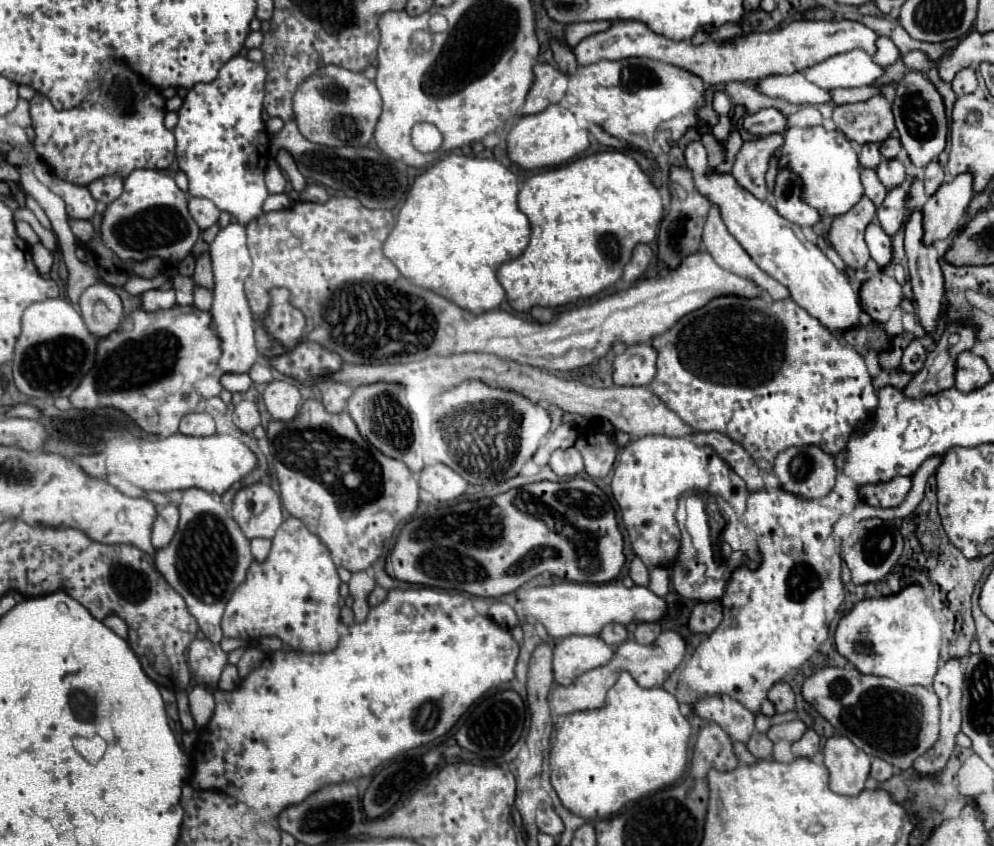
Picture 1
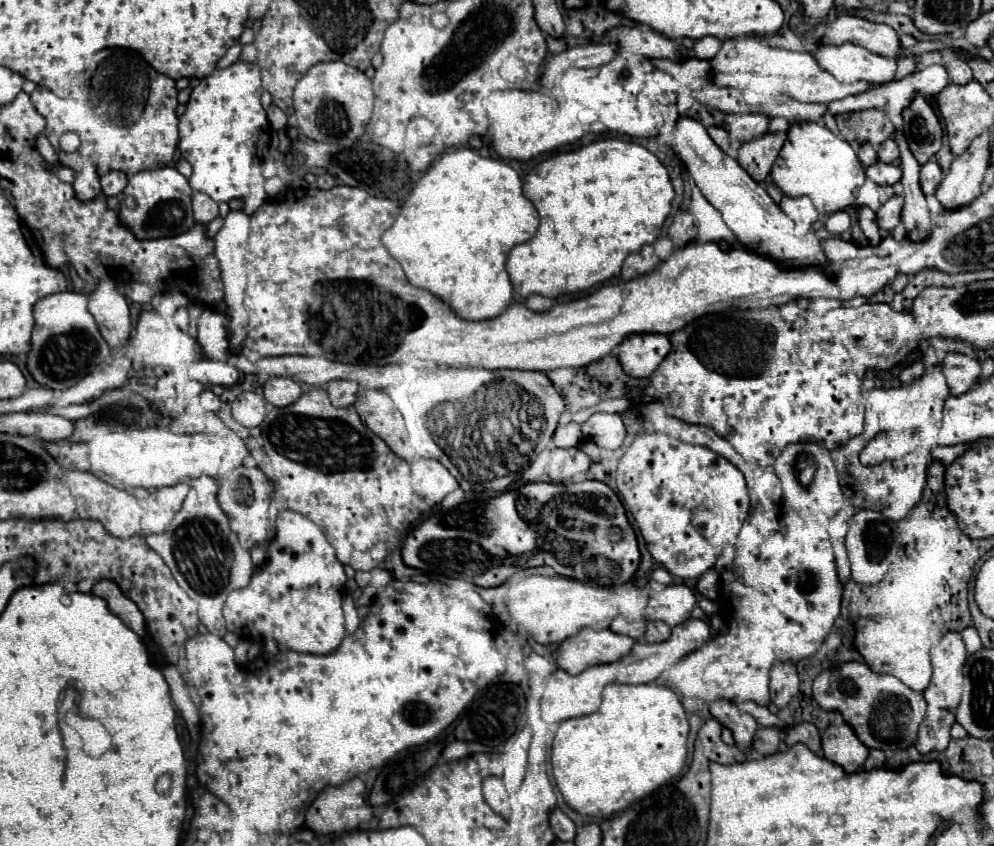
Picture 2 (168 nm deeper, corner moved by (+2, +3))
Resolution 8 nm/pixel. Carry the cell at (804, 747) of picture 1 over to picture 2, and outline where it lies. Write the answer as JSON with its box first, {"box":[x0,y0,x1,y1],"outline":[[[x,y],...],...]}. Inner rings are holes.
{"box":[788,722,820,752],"outline":[[[804,722],[800,726],[794,726],[790,732],[788,732],[788,744],[796,744],[796,742],[802,742],[806,744],[812,752],[818,752],[820,750],[820,736],[818,736],[818,728],[810,722]]]}

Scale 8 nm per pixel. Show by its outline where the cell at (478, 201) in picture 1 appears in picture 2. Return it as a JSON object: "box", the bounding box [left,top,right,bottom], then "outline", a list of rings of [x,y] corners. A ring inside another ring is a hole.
{"box":[382,148,538,320],"outline":[[[450,148],[442,152],[414,184],[396,222],[384,232],[382,242],[414,286],[438,294],[464,318],[482,320],[500,314],[512,300],[512,286],[504,272],[506,254],[516,244],[528,242],[536,230],[538,214],[522,196],[522,182],[514,168],[496,158],[484,158],[468,148]]]}

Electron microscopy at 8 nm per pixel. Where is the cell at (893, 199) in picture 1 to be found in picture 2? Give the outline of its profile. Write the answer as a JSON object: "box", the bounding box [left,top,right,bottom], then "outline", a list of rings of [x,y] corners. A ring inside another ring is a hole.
{"box":[876,194,904,230],"outline":[[[902,194],[890,196],[890,198],[880,206],[880,210],[876,212],[878,226],[884,228],[884,230],[896,228],[896,226],[900,224],[900,210],[902,210],[902,204],[904,204],[904,196],[902,196]]]}

